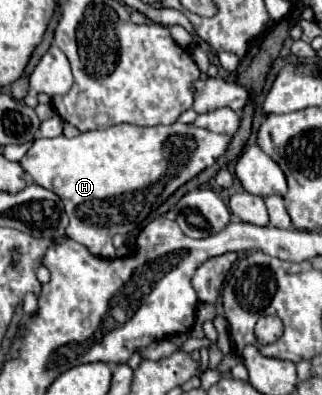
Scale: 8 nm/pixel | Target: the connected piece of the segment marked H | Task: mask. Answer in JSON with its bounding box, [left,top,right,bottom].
[21,124,229,258]

